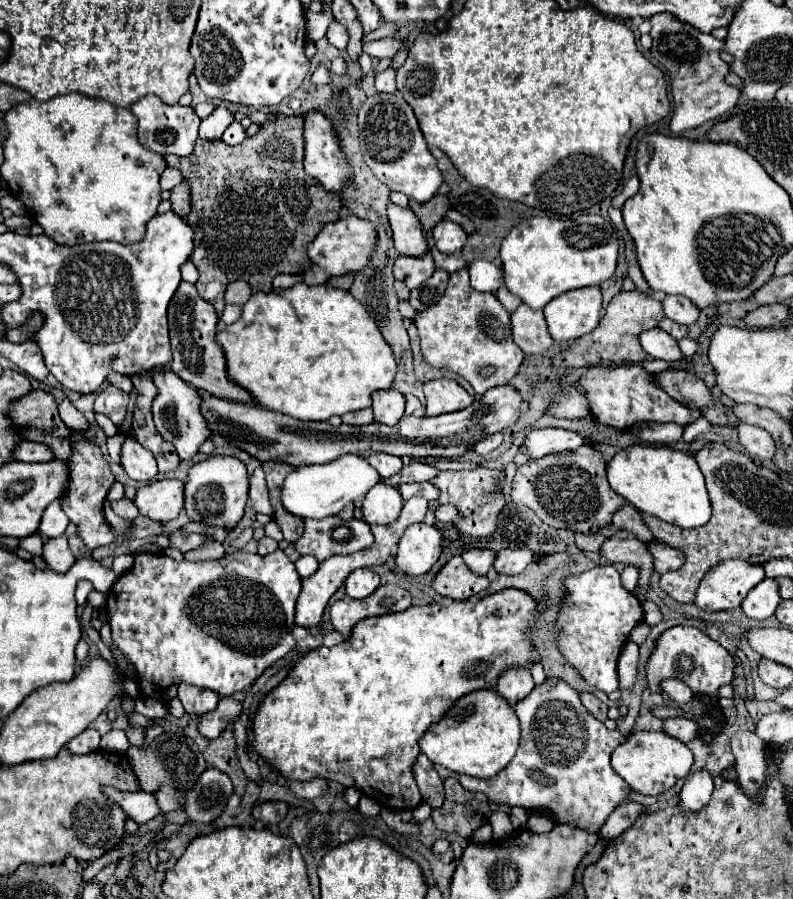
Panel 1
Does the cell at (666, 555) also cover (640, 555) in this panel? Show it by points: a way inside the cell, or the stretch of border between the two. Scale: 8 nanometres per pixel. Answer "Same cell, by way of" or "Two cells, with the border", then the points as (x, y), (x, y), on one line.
Two cells, with the border (647, 543), (648, 548), (651, 550), (652, 556), (654, 557), (653, 571)

